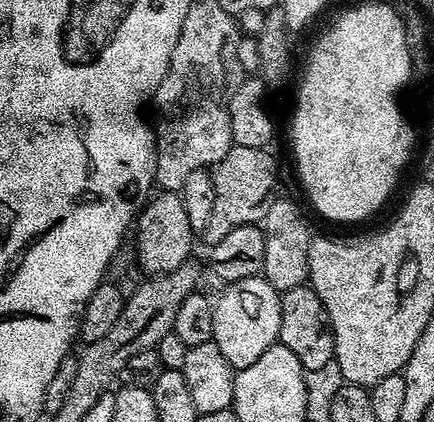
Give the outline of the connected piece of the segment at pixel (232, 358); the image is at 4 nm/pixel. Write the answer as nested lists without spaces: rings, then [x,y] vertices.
[[[263,275],[231,281],[225,288],[228,289],[220,297],[215,297],[212,305],[216,325],[212,331],[211,343],[222,350],[226,362],[230,362],[234,370],[239,370],[250,366],[255,359],[266,354],[272,344],[279,341],[282,322],[280,293],[264,280]]]

